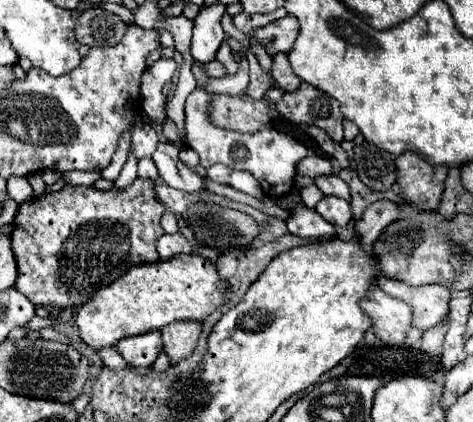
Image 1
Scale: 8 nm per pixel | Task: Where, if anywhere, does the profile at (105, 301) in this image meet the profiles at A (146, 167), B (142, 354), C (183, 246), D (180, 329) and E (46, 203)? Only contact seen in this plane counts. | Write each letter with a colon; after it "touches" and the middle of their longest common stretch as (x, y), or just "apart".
A: apart
B: touches (137, 335)
C: touches (175, 255)
D: touches (181, 320)
E: touches (117, 279)

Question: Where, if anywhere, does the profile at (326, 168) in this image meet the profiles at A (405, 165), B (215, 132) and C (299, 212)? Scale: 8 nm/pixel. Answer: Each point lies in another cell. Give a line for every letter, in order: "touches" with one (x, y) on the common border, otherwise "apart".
A: apart
B: touches (300, 161)
C: apart

